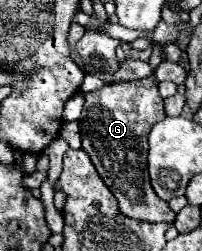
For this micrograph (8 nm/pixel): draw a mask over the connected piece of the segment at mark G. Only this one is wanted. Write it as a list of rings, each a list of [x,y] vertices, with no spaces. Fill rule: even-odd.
[[[154,72],[141,80],[113,82],[105,88],[87,92],[85,108],[79,120],[83,150],[91,156],[101,180],[117,198],[121,214],[151,224],[173,222],[175,212],[153,192],[147,174],[147,134],[165,118],[163,98],[159,96]]]

